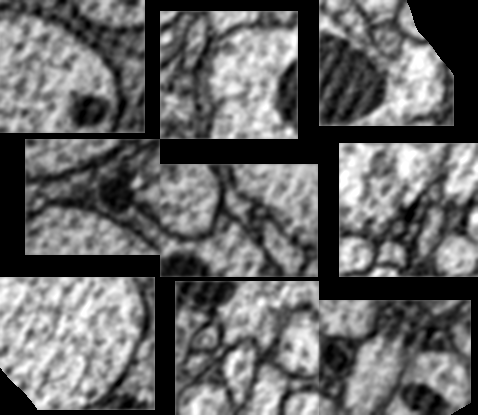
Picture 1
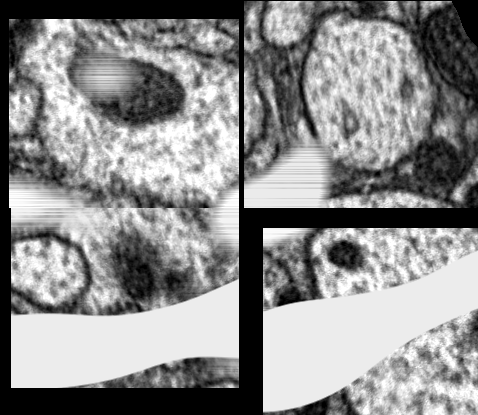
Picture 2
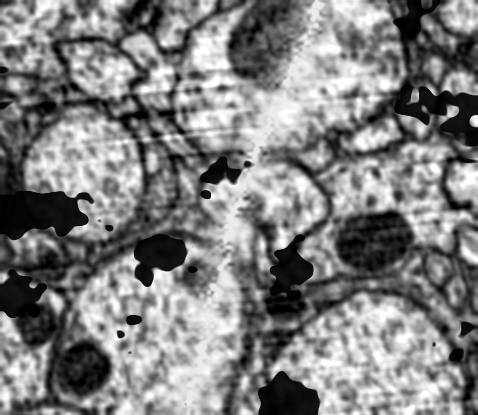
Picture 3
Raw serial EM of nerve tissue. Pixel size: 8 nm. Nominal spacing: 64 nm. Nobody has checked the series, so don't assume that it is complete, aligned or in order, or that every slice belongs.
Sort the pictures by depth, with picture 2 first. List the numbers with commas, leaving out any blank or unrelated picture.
2, 3, 1

